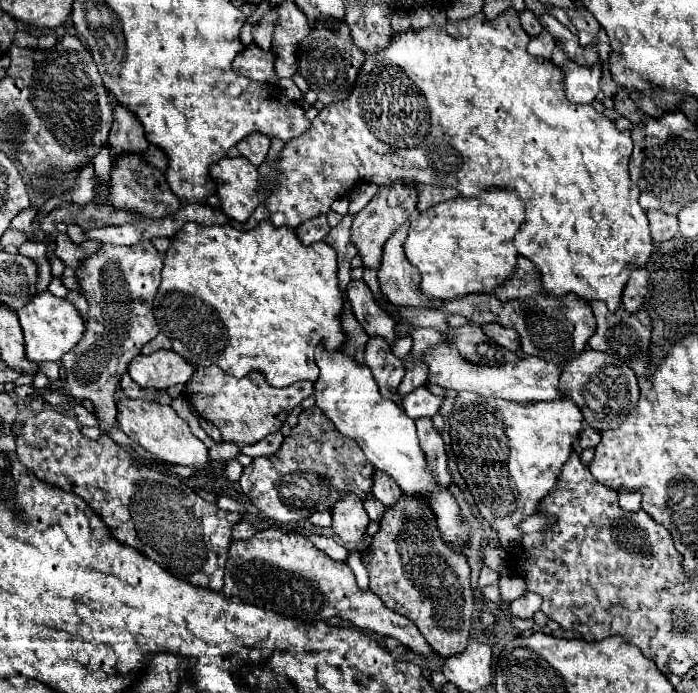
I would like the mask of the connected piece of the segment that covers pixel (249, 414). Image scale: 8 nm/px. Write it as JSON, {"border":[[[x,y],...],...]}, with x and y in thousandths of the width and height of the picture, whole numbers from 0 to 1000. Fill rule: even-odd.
{"border":[[[282,530],[282,538],[265,556],[265,573],[279,587],[279,593],[314,616],[319,636],[334,639],[342,648],[374,636],[383,625],[400,622],[420,587],[426,587],[437,573],[448,570],[446,550],[428,550],[414,558],[388,558],[380,544],[368,535],[337,547],[311,530]]]}

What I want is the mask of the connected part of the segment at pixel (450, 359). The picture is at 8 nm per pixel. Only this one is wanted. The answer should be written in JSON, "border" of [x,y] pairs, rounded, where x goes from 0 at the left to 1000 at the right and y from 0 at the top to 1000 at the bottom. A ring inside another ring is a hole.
{"border":[[[640,498],[620,501],[609,506],[609,524],[615,527],[615,550],[623,556],[632,556],[638,561],[652,564],[675,564],[692,573],[718,573],[729,579],[781,579],[781,576],[804,576],[807,567],[801,561],[801,544],[804,535],[798,527],[775,521],[772,515],[752,515],[746,512],[746,521],[741,524],[723,524],[709,530],[686,530],[666,521],[655,504],[646,504]]]}

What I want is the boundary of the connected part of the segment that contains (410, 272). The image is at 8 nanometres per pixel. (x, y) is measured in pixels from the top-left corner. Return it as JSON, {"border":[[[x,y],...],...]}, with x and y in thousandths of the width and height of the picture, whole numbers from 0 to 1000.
{"border":[[[586,316],[569,328],[569,333],[554,345],[549,356],[549,374],[546,385],[540,391],[546,420],[563,440],[577,440],[577,443],[615,443],[625,446],[635,434],[615,433],[600,420],[600,394],[580,377],[580,336],[586,333]]]}

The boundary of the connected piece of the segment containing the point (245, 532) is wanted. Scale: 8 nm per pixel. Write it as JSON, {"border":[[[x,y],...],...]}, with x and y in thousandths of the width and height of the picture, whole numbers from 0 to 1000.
{"border":[[[354,749],[340,752],[334,760],[334,778],[357,778],[362,769],[365,769],[365,760]]]}

